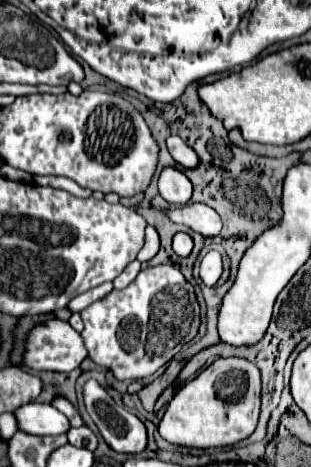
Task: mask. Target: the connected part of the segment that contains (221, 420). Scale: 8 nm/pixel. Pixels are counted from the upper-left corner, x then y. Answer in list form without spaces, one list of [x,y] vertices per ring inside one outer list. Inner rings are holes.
[[[239,357],[217,359],[175,393],[159,423],[159,433],[165,441],[183,445],[183,447],[199,447],[199,449],[225,447],[225,445],[233,445],[237,441],[247,439],[255,431],[259,409],[261,409],[261,371],[259,367]],[[241,373],[245,373],[245,377],[239,377],[241,381],[235,381],[237,379],[235,375],[241,375]],[[215,381],[229,383],[229,399],[219,397]]]

